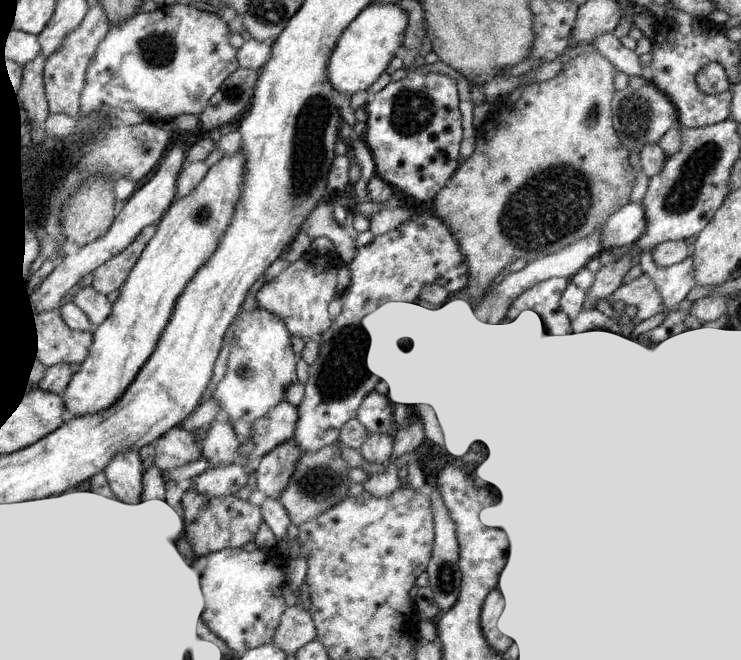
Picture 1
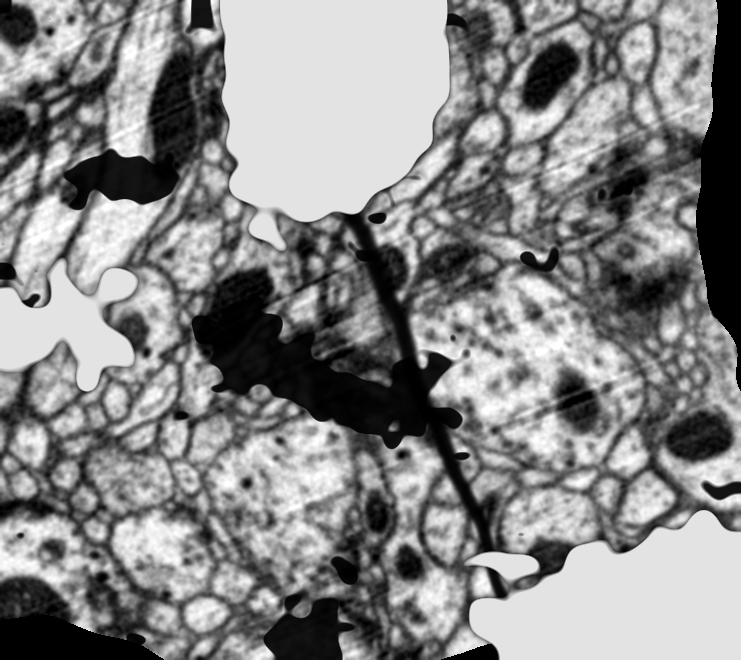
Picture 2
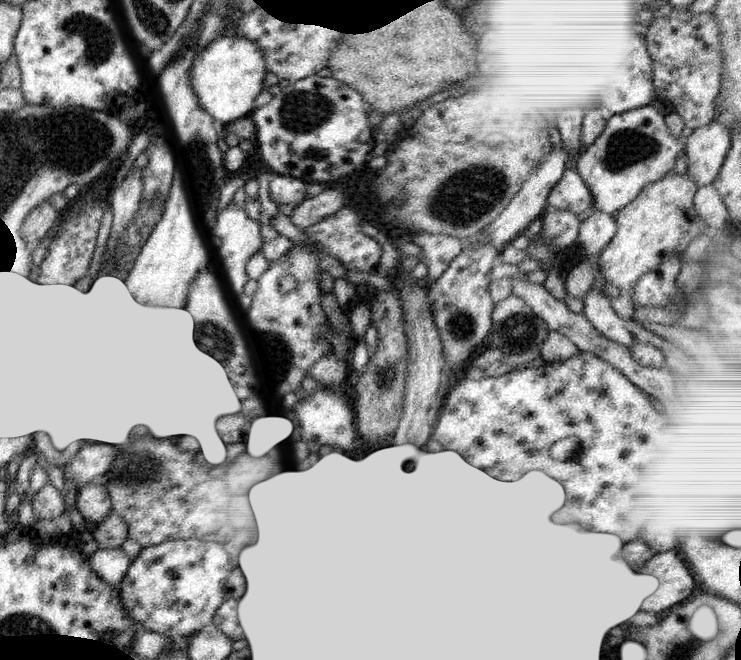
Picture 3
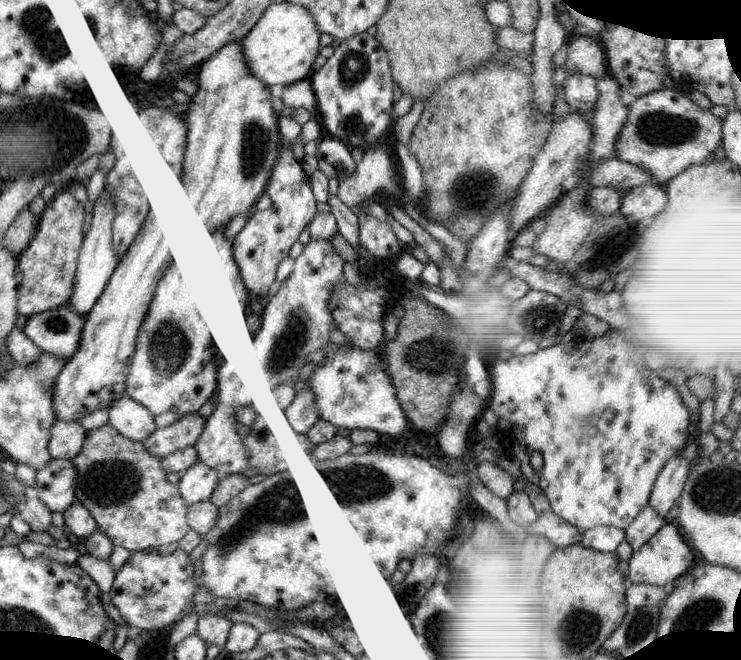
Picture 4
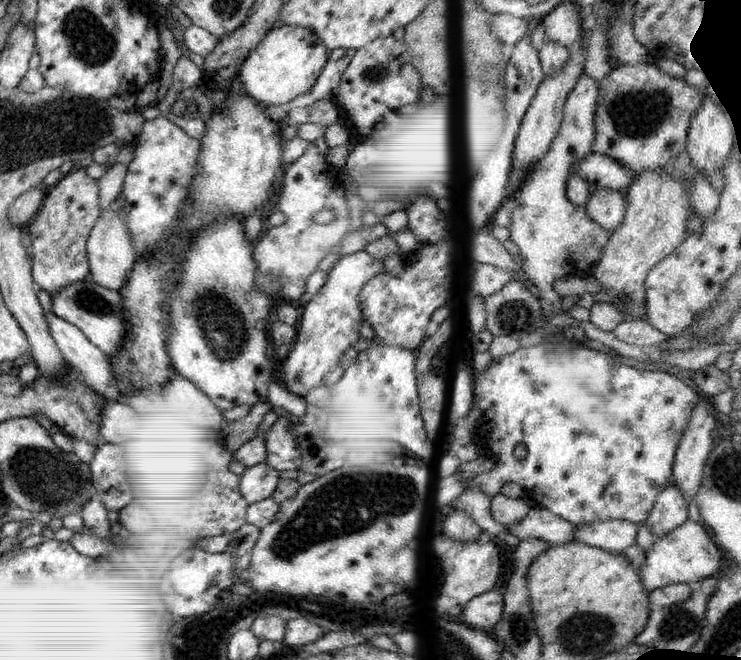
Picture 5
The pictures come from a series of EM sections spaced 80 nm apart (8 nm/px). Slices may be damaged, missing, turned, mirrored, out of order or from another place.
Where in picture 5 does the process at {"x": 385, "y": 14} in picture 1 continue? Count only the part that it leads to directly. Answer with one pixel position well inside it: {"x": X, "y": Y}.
{"x": 285, "y": 64}

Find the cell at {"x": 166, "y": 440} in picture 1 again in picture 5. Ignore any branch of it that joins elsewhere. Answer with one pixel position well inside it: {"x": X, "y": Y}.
{"x": 119, "y": 422}

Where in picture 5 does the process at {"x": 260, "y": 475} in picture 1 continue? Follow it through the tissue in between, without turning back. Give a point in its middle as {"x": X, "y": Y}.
{"x": 259, "y": 481}

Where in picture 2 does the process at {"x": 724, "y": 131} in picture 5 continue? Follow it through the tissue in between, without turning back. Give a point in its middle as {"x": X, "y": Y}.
{"x": 636, "y": 47}

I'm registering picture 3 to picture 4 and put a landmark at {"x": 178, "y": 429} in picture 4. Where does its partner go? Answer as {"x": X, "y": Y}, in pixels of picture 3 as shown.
{"x": 233, "y": 420}

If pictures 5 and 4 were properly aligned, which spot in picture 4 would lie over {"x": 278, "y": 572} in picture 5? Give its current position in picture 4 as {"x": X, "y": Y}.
{"x": 219, "y": 580}

